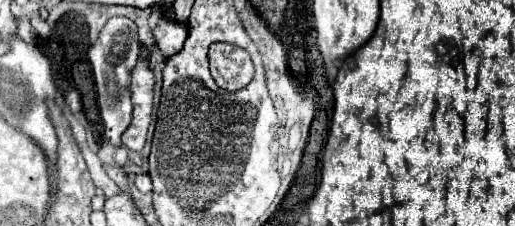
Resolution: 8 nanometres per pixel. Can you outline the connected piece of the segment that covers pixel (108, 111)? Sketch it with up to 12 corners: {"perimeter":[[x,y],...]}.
{"perimeter":[[106,22],[88,50],[104,136],[122,146],[130,126],[136,24]]}

